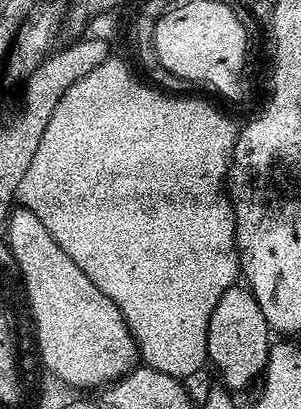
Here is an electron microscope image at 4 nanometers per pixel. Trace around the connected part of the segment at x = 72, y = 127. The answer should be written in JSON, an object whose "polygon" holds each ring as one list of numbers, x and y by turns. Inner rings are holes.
{"polygon":[[108,58,101,66,97,66,97,70,85,74,85,78,77,81,61,98,61,102,57,102,57,110,53,110,53,118,49,118,49,126,45,126,45,134,41,134,41,146,37,146,33,162,29,162,29,170,25,170,25,174,19,177,18,203,41,220,57,246,61,246,61,250,65,250,65,254,69,254,69,258,73,258,73,262,81,266,85,275,118,306,135,337,142,363,153,370,161,370,161,374,188,378,187,376,201,371,203,364,205,368,208,363,209,318,213,318,213,309,217,307,217,302,221,302,221,294,236,287,241,276,239,251,235,245,235,205,225,187,231,155,235,149,237,124,225,113,218,112,213,105,206,104,206,99,192,98,187,94,168,94,150,83,147,84,142,84,115,58]]}

